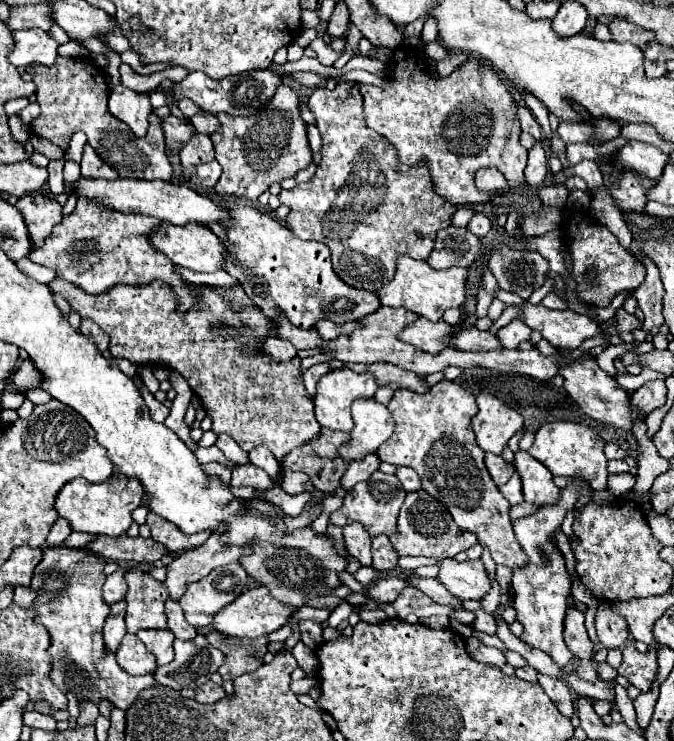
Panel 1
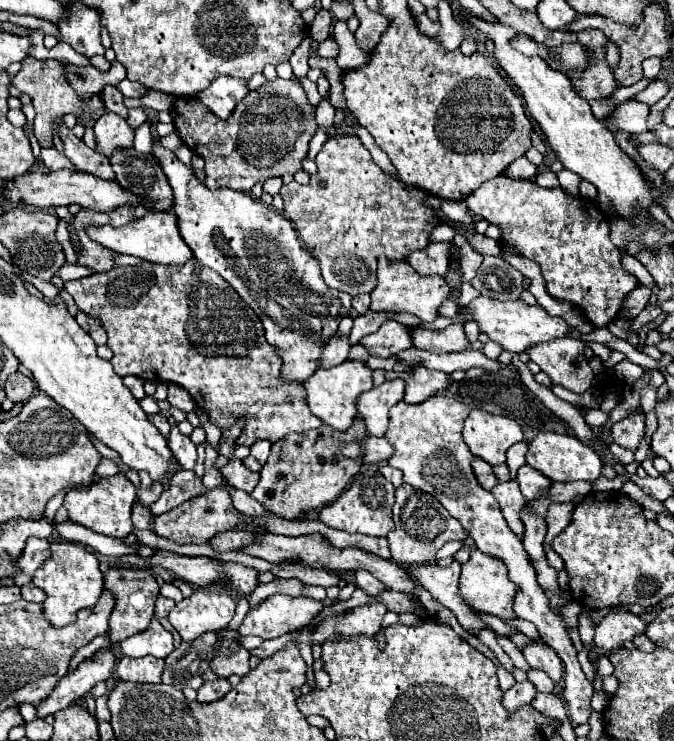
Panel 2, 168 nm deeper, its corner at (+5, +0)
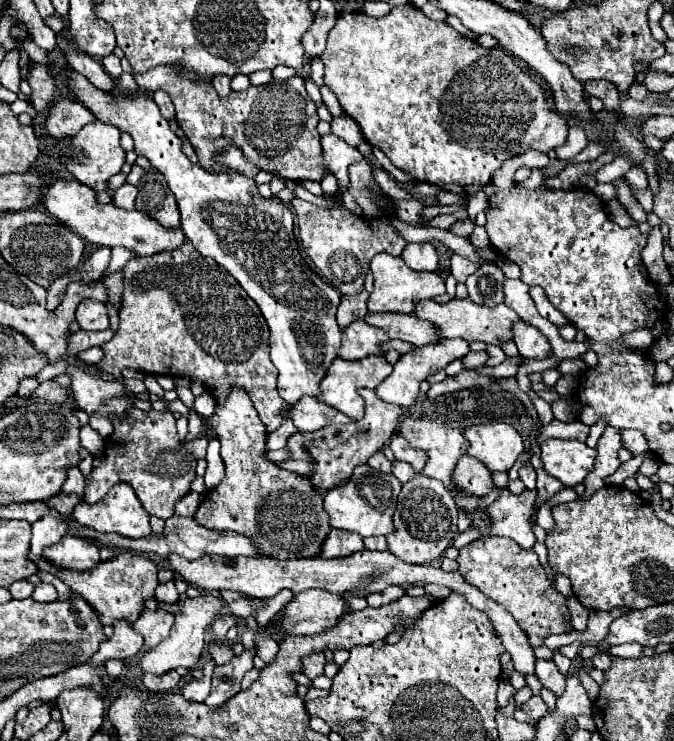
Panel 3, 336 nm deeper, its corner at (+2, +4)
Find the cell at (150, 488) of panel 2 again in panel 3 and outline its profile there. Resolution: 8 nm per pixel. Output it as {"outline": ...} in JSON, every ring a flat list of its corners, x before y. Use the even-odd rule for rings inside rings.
{"outline":[[131,408,123,420,115,415,110,415,109,419,113,424,113,434,105,438,103,462,97,468,93,468,91,476,85,480,83,500,95,504,107,494,109,488,113,488,119,482,125,482,135,490,143,508,151,516,157,516,161,520,171,518,177,500,189,494,197,466,197,460,183,450,177,438,173,414,167,410,144,412]]}

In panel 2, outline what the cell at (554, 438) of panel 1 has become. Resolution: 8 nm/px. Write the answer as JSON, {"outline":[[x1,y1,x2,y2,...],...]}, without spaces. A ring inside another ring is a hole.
{"outline":[[540,432,530,442,530,450,526,454,526,462,530,466,534,466,536,470,540,470,544,476,548,476,550,480,556,480,556,482,584,480,584,482,594,484,602,476,602,462,598,458,598,454,590,446,586,446,584,442,580,442,578,438,568,436,568,434]]}

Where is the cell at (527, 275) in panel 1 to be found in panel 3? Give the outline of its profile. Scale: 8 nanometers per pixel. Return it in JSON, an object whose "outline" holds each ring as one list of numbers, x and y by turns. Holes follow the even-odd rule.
{"outline":[[497,264,481,266,465,280,467,294,473,302,493,308,503,302,503,280,505,276]]}

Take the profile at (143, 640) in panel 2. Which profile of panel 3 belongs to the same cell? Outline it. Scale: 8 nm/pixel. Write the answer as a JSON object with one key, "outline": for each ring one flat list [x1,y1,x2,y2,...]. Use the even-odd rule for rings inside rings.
{"outline":[[145,610,141,612,141,618,137,618,133,628,139,634,143,634,147,648,155,648,161,640,169,636,173,622,175,622,175,616,165,610]]}

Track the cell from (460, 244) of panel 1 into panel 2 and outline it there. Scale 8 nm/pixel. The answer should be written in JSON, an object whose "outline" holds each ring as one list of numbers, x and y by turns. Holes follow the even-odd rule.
{"outline":[[430,242,424,250,412,252,406,262,424,276,440,274,446,276,454,262,454,244,452,242]]}

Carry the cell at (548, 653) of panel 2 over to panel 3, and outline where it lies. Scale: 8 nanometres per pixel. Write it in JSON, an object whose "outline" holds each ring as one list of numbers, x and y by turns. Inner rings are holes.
{"outline":[[537,660,535,666,535,676,539,678,539,682,551,690,557,698,565,692,565,676,559,674,557,666,551,660]]}

